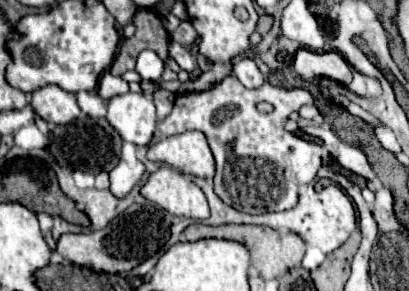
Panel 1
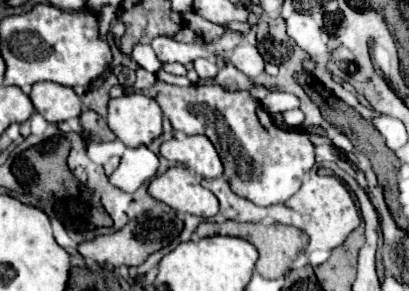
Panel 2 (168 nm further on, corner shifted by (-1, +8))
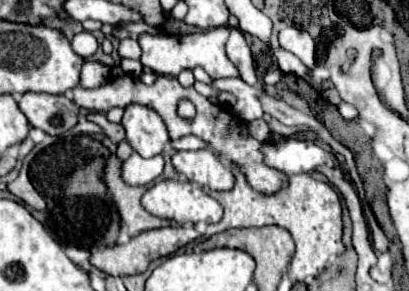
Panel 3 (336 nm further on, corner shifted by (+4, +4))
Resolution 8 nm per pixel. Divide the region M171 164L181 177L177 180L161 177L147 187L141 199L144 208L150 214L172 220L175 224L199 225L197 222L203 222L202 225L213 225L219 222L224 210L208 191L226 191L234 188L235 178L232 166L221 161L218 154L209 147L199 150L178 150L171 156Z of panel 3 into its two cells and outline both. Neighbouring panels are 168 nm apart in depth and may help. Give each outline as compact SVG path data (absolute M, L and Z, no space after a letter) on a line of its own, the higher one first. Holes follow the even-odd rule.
M209 147L197 150L178 150L171 156L171 164L181 178L204 187L208 191L232 190L235 184L232 166L221 161Z
M181 177L177 180L159 178L147 187L141 203L150 214L158 218L172 220L175 224L192 223L199 225L197 222L203 222L202 225L213 225L219 222L224 214L221 204L210 196L208 190Z

